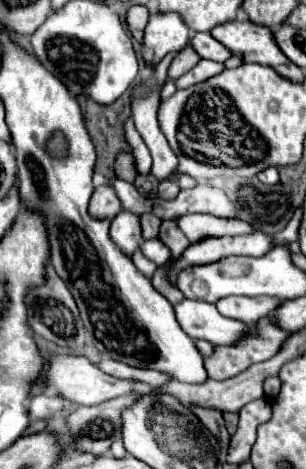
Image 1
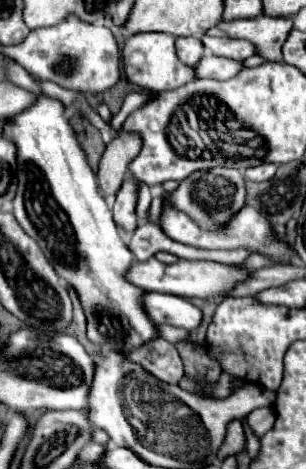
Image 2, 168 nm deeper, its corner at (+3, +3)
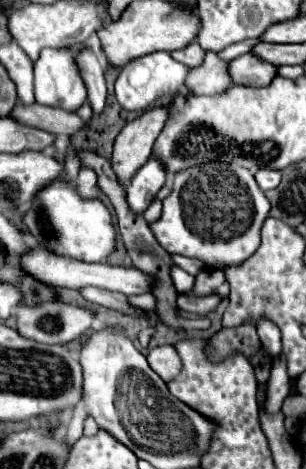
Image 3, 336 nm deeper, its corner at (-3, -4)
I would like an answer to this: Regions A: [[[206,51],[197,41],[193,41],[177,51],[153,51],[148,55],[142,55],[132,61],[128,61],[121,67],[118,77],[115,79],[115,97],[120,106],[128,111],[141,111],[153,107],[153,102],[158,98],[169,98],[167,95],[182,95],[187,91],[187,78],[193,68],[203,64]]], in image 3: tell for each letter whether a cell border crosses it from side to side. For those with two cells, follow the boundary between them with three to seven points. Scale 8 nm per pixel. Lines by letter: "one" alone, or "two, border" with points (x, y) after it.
A: two, border (171, 52), (170, 54), (174, 58), (192, 68)

